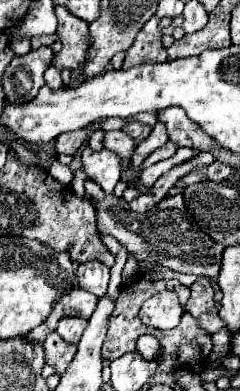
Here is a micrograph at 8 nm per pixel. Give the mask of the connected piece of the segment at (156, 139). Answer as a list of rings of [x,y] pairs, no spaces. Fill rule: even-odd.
[[[155,123],[153,131],[149,133],[149,137],[143,139],[143,141],[137,145],[135,159],[133,159],[133,169],[137,169],[151,151],[155,151],[157,147],[161,147],[161,145],[165,145],[165,143],[167,143],[167,129],[165,129],[165,125]]]

